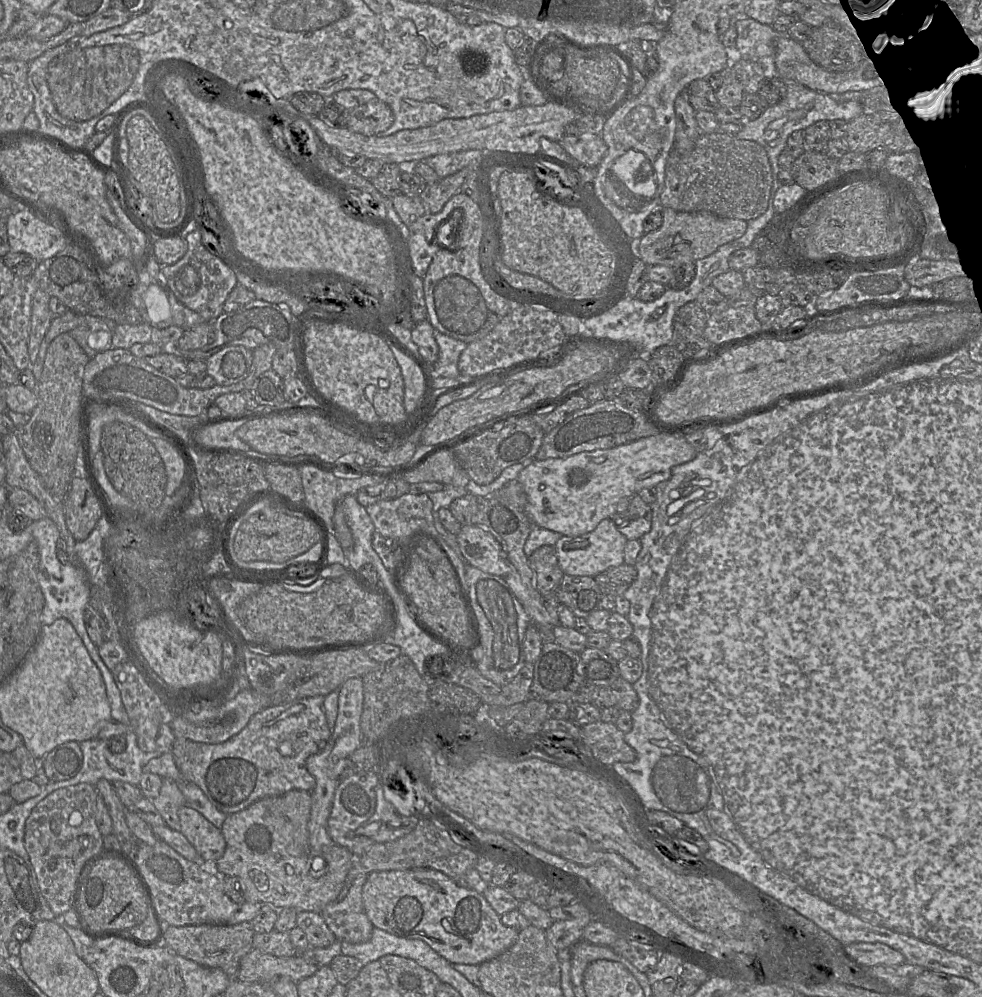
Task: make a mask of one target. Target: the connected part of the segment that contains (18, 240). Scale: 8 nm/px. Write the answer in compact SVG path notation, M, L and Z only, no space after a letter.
M24 208L6 215L6 227L10 250L28 254L39 262L53 257L68 244L56 226Z

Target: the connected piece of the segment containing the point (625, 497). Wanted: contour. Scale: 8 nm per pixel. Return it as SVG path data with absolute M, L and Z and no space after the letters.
M658 432L657 435L641 438L610 449L581 452L566 458L550 458L546 460L533 459L528 463L518 463L526 464L526 466L520 472L517 480L521 483L527 495L526 513L536 526L558 532L563 536L579 536L593 531L602 520L610 518L615 514L625 512L628 509L632 496L638 494L644 488L654 487L660 482L670 479L673 467L693 460L697 454L697 450L686 441L685 436Z

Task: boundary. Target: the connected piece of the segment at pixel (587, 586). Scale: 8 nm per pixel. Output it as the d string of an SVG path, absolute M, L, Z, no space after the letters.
M563 575L556 591L559 601L570 609L576 617L587 618L600 609L602 590L594 577Z

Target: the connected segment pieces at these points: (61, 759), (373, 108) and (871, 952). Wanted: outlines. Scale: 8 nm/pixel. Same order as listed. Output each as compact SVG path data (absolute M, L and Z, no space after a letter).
M69 741L57 746L40 761L49 782L59 782L74 777L83 765L79 743Z
M378 98L347 112L347 127L364 135L378 135L394 122L391 107Z
M853 942L844 946L845 953L863 968L876 965L897 966L906 963L905 957L897 950L871 942Z

